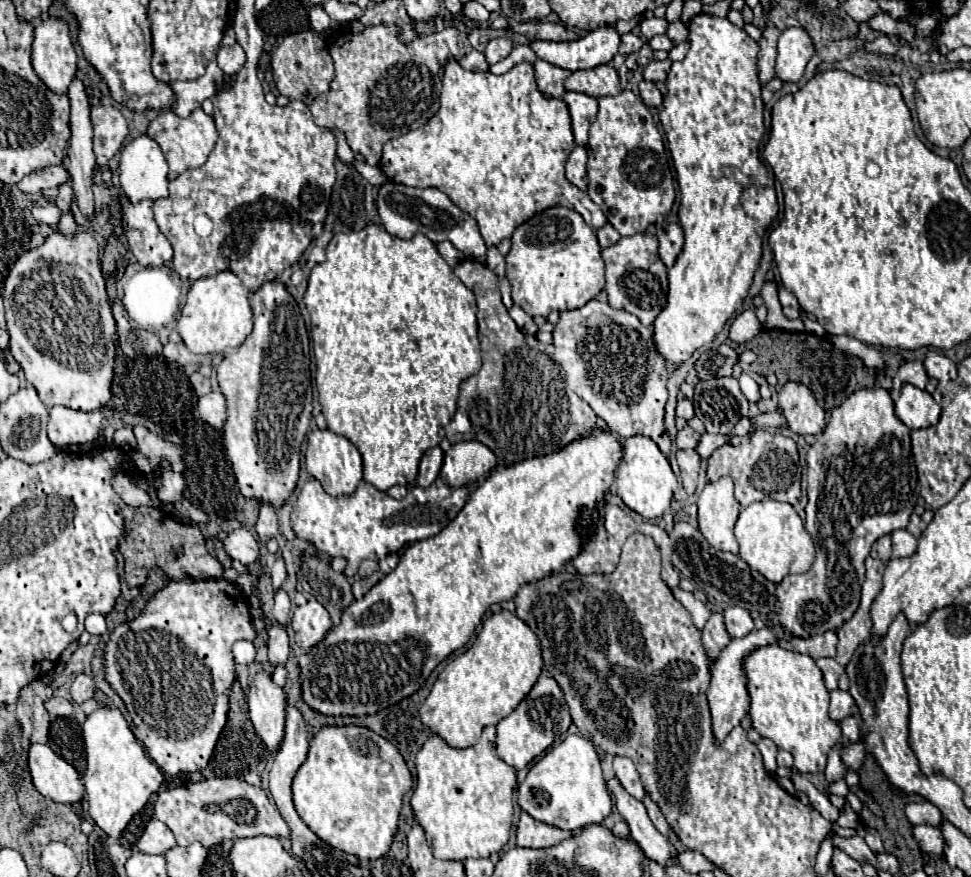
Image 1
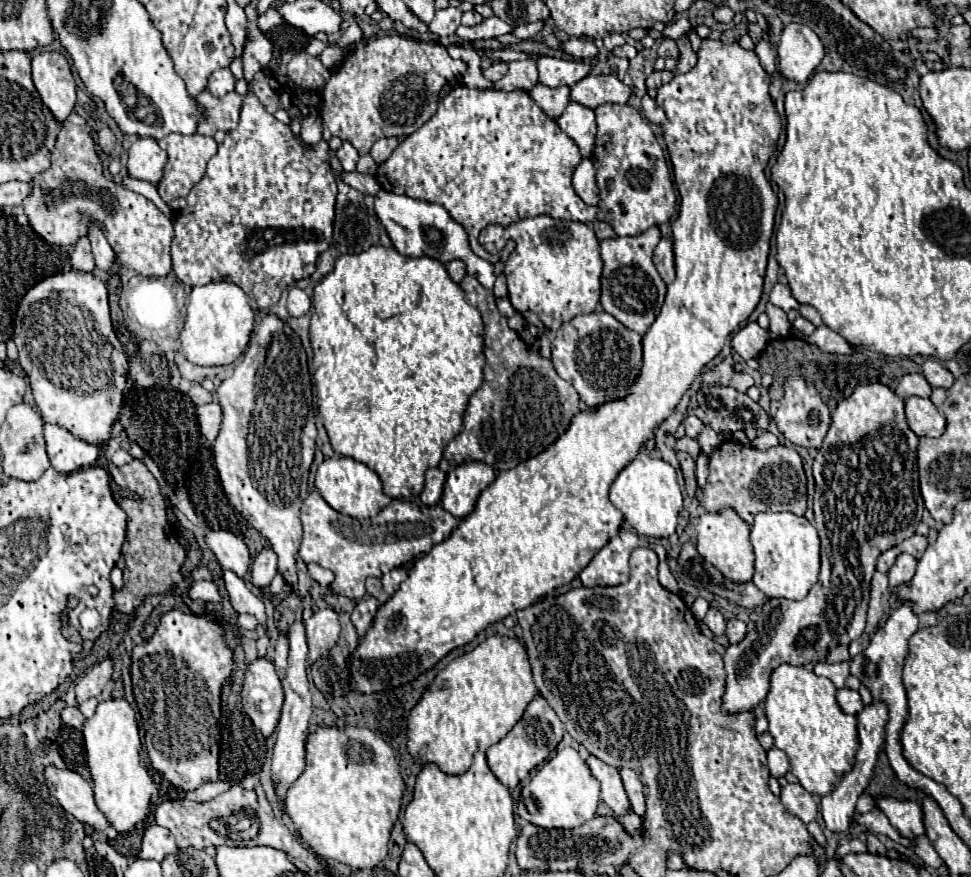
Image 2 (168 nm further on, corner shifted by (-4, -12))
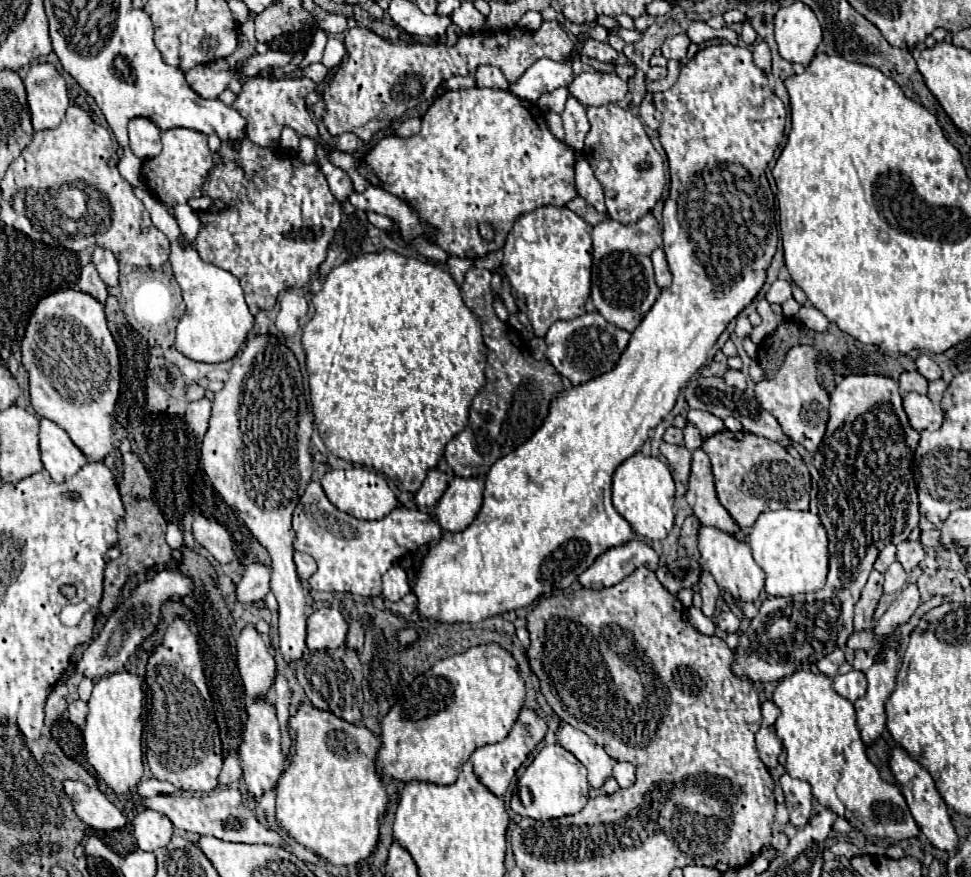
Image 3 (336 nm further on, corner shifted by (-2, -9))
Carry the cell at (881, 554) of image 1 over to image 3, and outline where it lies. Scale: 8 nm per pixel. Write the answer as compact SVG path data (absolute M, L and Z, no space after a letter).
M889 543L889 545L879 553L879 557L877 557L877 561L875 561L875 569L877 569L879 573L885 573L887 567L889 567L893 561L895 561L895 545Z

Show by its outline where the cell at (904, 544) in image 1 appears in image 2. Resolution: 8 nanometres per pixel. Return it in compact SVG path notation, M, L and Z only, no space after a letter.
M899 554L895 564L891 566L891 570L887 572L889 586L897 588L897 586L909 582L913 578L913 574L915 574L915 568L917 568L917 560L911 554Z

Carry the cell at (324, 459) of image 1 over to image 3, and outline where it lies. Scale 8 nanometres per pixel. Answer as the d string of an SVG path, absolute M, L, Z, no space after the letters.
M365 467L329 469L321 479L321 487L323 487L327 499L339 511L345 511L357 519L381 519L397 505L397 499L393 495L393 491L389 489L385 477L381 473L375 473L375 471L365 469Z

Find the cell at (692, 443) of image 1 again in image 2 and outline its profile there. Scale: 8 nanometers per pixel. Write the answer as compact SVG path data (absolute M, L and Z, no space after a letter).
M689 436L679 438L679 440L675 442L675 450L683 450L683 452L691 454L693 458L697 458L697 456L699 456L699 452L701 452L701 448L699 448L697 440L693 440L693 438L689 438Z

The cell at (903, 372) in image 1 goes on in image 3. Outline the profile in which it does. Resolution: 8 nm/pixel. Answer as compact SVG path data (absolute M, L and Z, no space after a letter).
M913 371L913 373L901 373L899 387L901 387L903 395L909 393L909 391L915 391L919 395L927 395L927 379L923 375L919 375L917 371Z

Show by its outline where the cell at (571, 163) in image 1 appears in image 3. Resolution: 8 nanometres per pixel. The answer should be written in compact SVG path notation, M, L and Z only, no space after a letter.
M579 159L575 165L575 187L577 193L589 203L593 205L599 213L605 213L605 203L603 203L603 187L599 185L599 181L593 175L591 165L585 159Z

